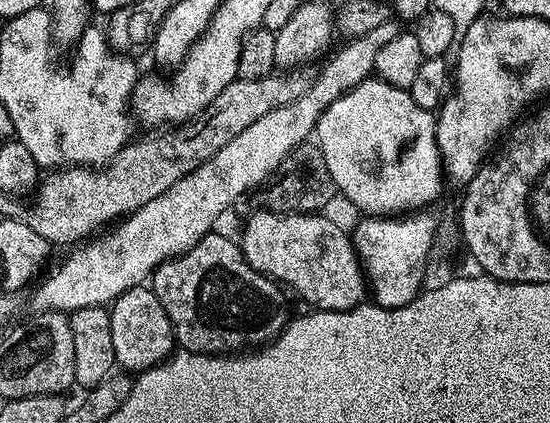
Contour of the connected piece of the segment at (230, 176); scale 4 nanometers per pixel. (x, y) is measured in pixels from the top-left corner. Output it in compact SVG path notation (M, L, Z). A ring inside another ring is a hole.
M389 19L381 25L376 25L376 28L366 33L364 37L349 40L344 44L346 46L325 65L318 79L315 78L311 82L309 90L300 98L260 117L259 121L250 125L248 129L244 129L243 133L234 137L228 145L224 145L220 152L200 164L192 173L186 174L160 197L153 198L126 219L121 220L112 229L115 230L106 237L101 240L98 239L99 237L93 238L85 245L75 248L73 250L75 252L57 269L56 273L37 289L30 301L30 313L33 316L52 311L69 314L80 308L105 306L111 304L129 288L143 286L155 268L178 255L183 255L193 245L198 244L204 236L211 234L215 230L214 225L222 212L234 204L244 193L264 182L273 172L275 174L293 154L295 148L305 144L309 135L311 138L317 128L319 118L328 105L373 74L376 53L384 45L388 45L388 42L392 41L392 37L400 35L403 29L401 22Z

